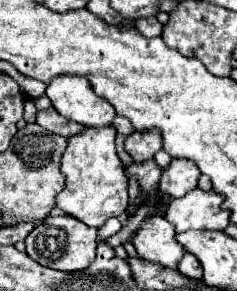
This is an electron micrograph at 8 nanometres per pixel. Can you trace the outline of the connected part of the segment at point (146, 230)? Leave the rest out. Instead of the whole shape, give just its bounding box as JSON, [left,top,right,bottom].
[133,215,185,269]

